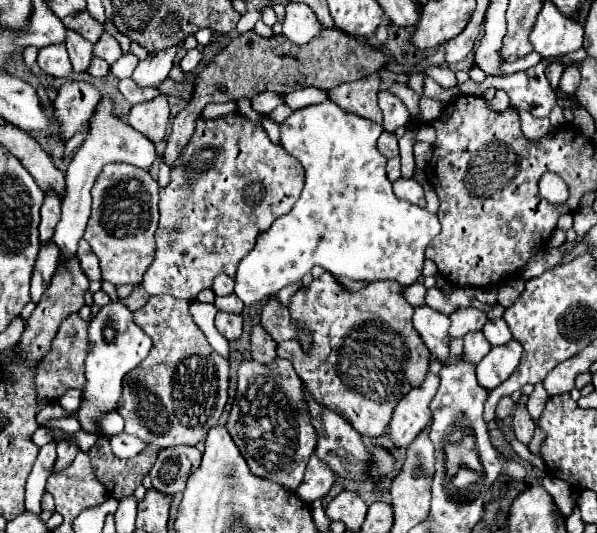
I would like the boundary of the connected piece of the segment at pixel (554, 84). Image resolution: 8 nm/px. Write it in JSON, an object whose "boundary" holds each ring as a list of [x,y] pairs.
{"boundary":[[[551,63],[549,67],[547,67],[547,79],[553,89],[557,89],[559,87],[559,79],[561,79],[561,75],[563,75],[563,65],[561,63]]]}

